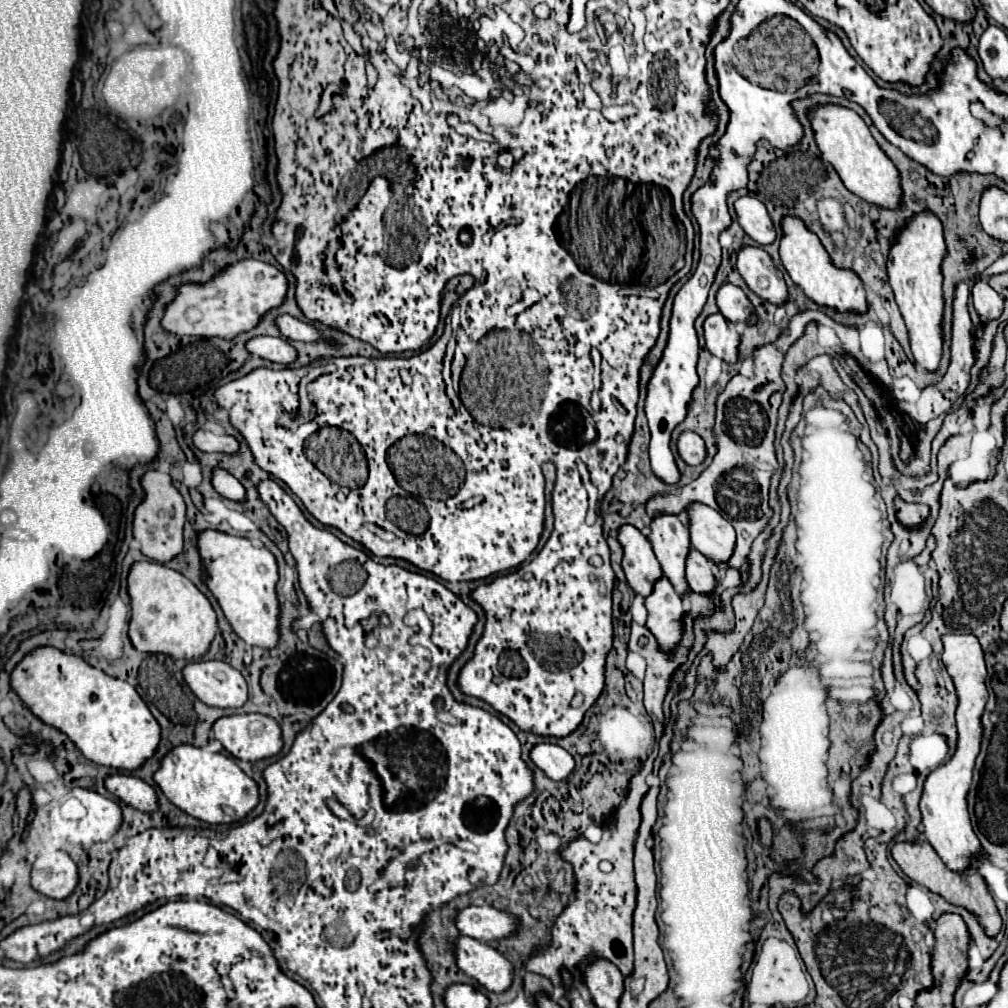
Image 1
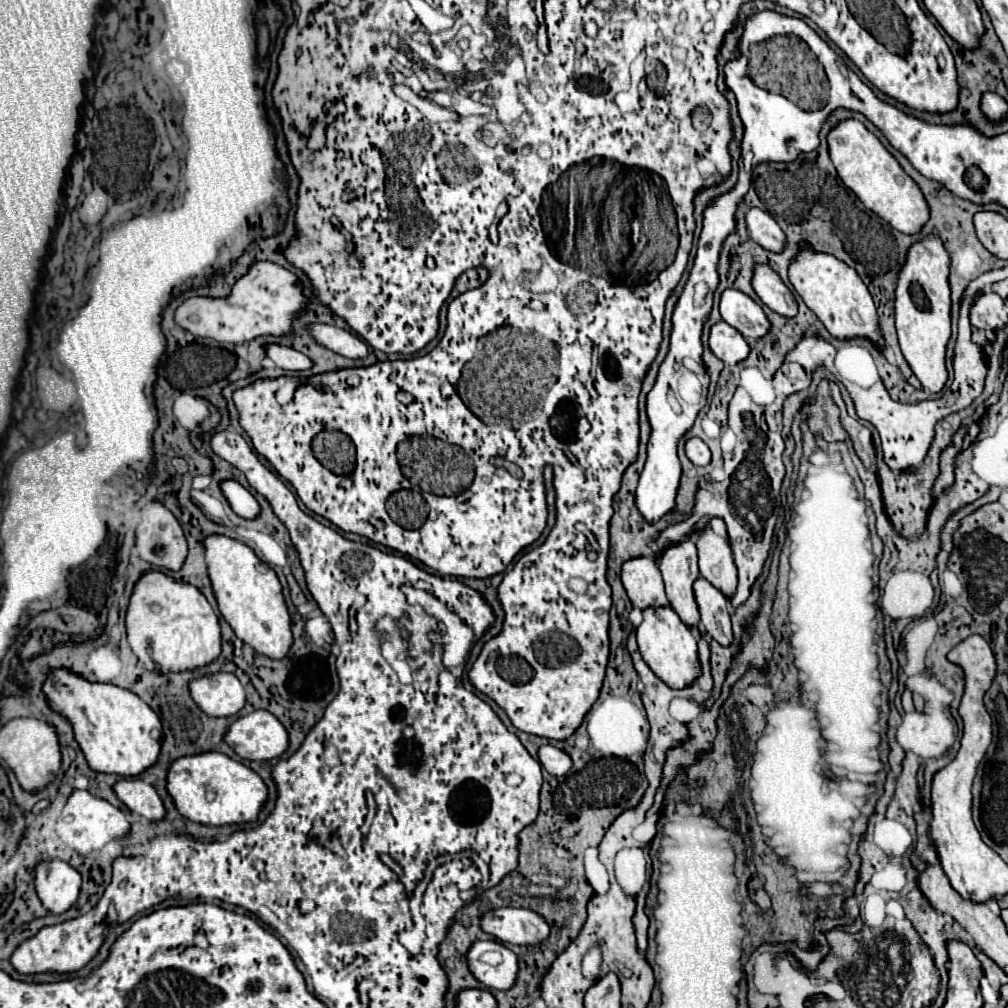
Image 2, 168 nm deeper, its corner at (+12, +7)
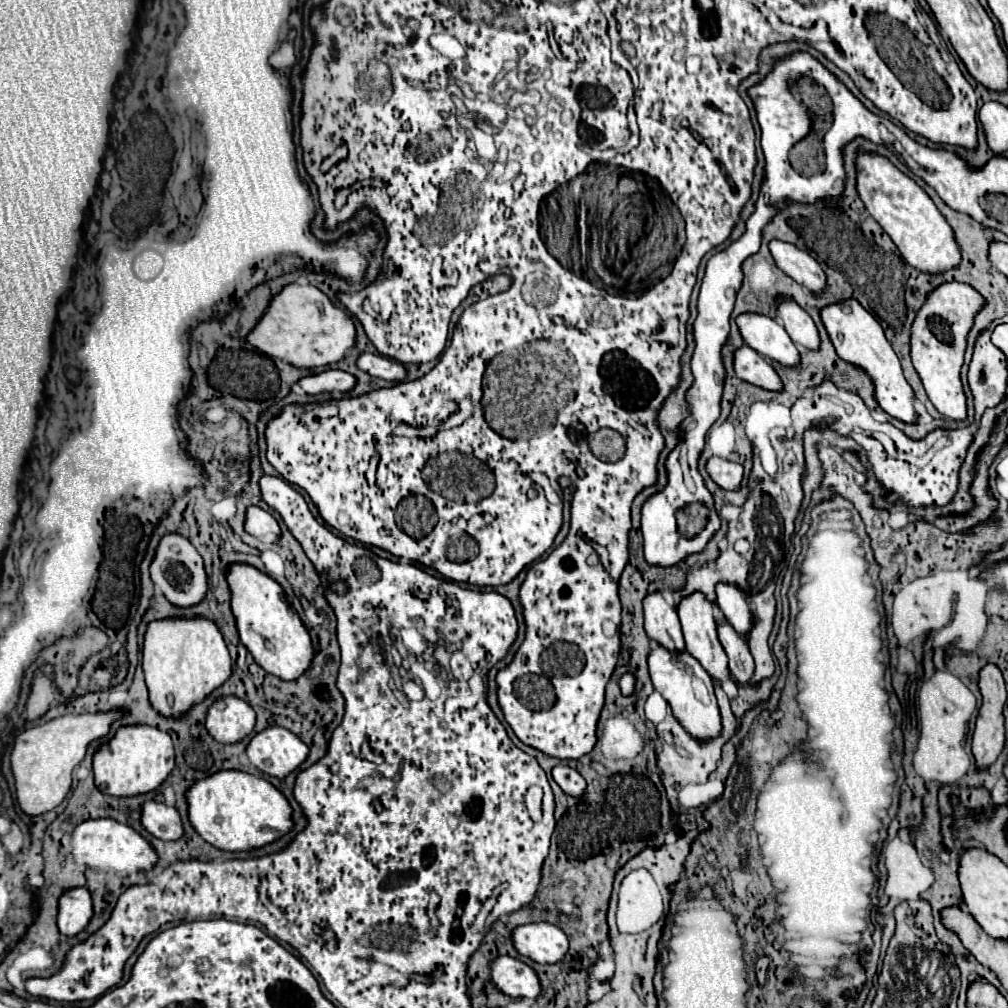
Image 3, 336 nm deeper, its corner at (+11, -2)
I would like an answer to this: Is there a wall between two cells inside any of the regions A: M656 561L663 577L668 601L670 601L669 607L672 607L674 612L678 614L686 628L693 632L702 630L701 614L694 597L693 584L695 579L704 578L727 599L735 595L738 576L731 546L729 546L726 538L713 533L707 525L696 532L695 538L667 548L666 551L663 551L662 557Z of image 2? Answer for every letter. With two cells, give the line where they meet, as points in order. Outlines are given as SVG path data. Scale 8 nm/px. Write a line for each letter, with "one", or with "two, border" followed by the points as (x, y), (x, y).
A: two, border (694, 538), (698, 556), (698, 571), (701, 576)

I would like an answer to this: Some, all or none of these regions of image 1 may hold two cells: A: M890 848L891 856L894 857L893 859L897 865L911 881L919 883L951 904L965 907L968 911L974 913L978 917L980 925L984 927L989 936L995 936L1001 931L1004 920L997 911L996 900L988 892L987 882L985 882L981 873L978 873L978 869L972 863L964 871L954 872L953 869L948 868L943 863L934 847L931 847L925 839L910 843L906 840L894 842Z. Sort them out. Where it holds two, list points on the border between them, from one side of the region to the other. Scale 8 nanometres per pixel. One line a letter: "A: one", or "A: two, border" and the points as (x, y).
A: one

